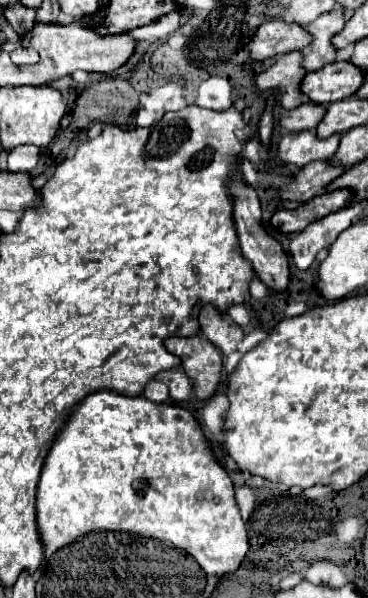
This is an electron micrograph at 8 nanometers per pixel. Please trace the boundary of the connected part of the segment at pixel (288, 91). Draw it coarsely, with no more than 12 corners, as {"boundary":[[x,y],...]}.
{"boundary":[[303,53],[279,55],[257,75],[257,89],[273,89],[285,109],[307,101],[299,91]]}

